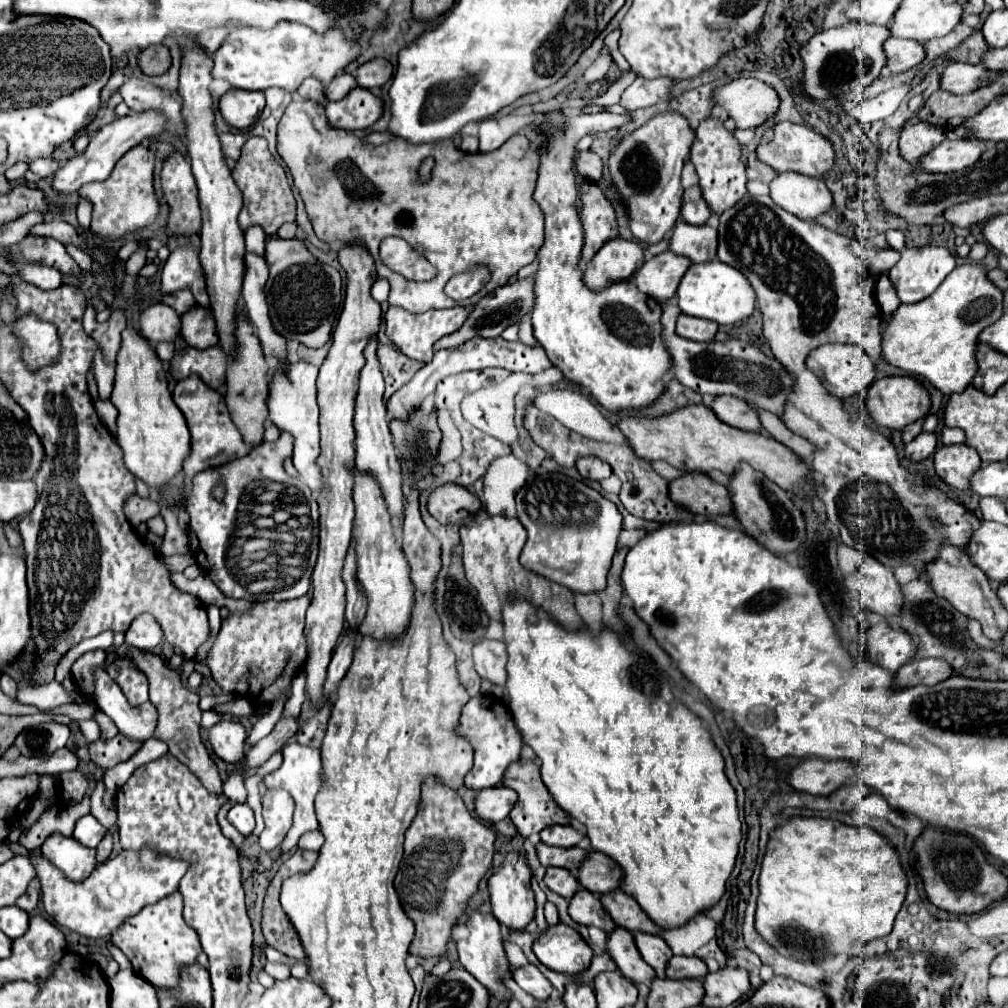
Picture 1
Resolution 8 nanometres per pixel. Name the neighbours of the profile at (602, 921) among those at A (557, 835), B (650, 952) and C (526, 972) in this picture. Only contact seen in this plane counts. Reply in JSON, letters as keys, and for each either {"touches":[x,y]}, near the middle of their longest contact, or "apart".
{"A":"apart","B":"apart","C":"apart"}

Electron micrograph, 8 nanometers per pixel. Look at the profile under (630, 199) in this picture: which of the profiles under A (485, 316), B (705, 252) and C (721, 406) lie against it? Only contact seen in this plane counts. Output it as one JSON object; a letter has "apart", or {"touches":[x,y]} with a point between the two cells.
{"A":"apart","B":{"touches":[672,229]},"C":"apart"}

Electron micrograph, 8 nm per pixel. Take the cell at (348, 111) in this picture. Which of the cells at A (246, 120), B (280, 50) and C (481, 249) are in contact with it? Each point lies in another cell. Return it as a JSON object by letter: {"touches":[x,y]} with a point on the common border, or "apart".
{"A":"apart","B":"apart","C":{"touches":[330,124]}}

